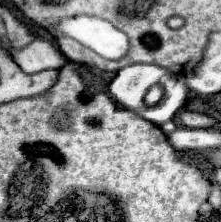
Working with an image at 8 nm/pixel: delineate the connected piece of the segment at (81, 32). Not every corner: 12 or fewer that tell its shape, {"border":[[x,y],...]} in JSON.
{"border":[[94,16],[64,20],[64,34],[108,60],[128,52],[128,36]]}

